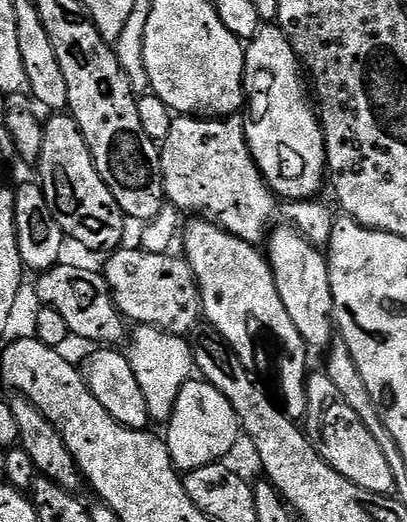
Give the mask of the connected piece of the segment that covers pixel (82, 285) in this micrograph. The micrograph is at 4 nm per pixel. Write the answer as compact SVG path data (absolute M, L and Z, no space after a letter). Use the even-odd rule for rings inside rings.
M56 264L48 272L38 277L39 285L35 292L39 295L39 304L57 310L69 326L72 337L83 340L100 340L103 346L115 346L118 340L128 335L129 328L124 316L119 312L106 284L103 272L77 270L76 267ZM127 327L127 328L126 328Z

